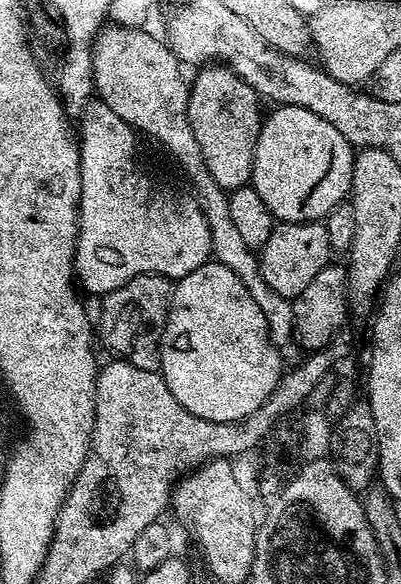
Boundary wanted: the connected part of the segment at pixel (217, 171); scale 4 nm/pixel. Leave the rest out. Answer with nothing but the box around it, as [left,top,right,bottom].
[189,63,262,191]

